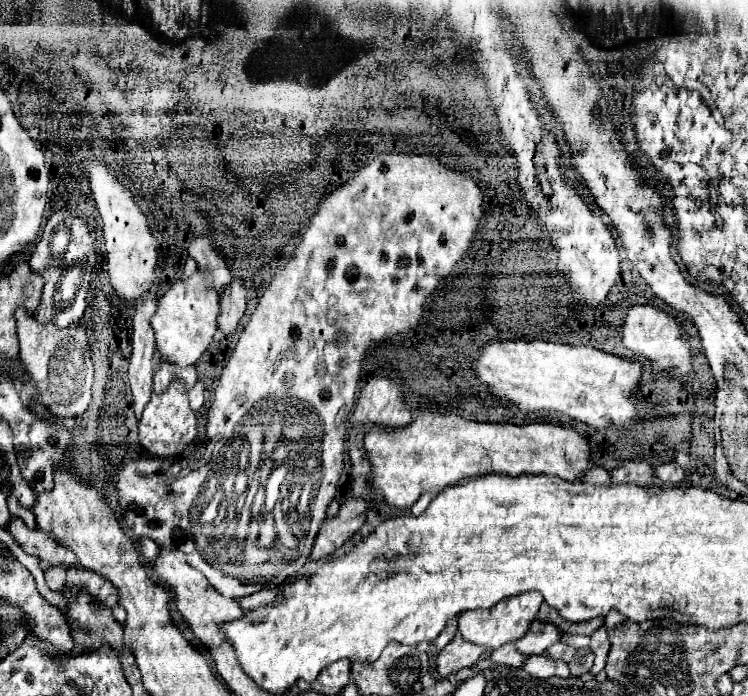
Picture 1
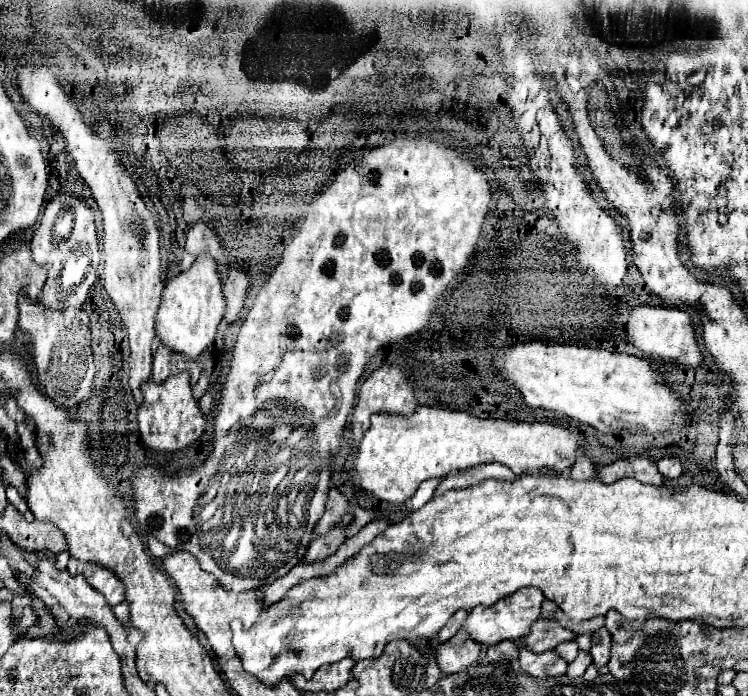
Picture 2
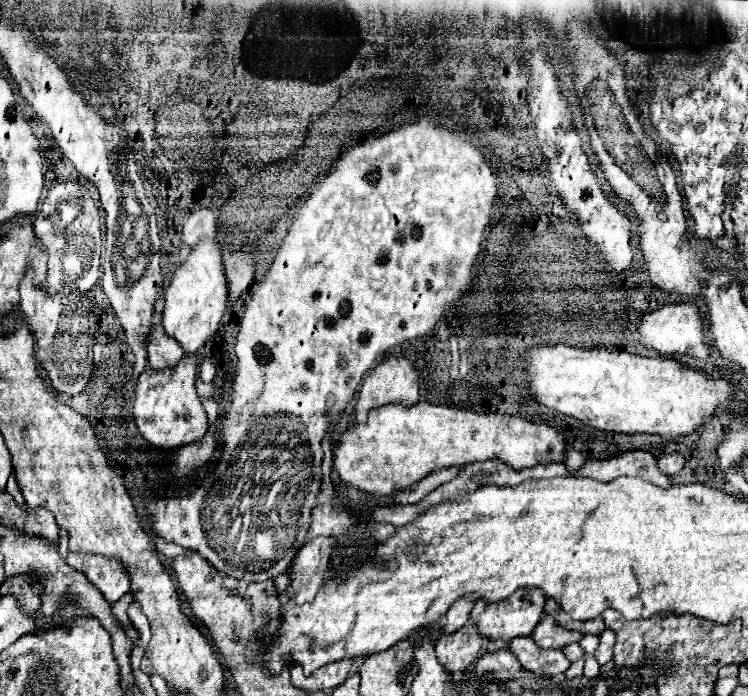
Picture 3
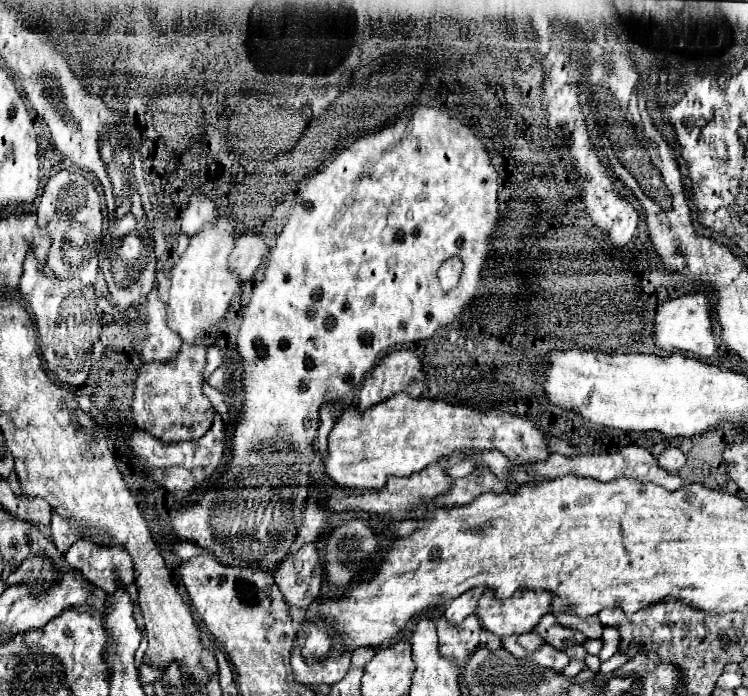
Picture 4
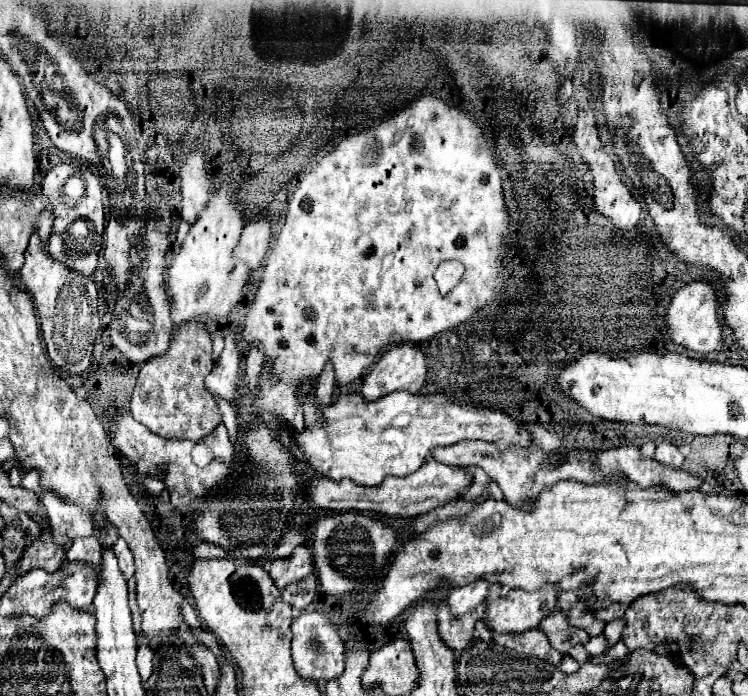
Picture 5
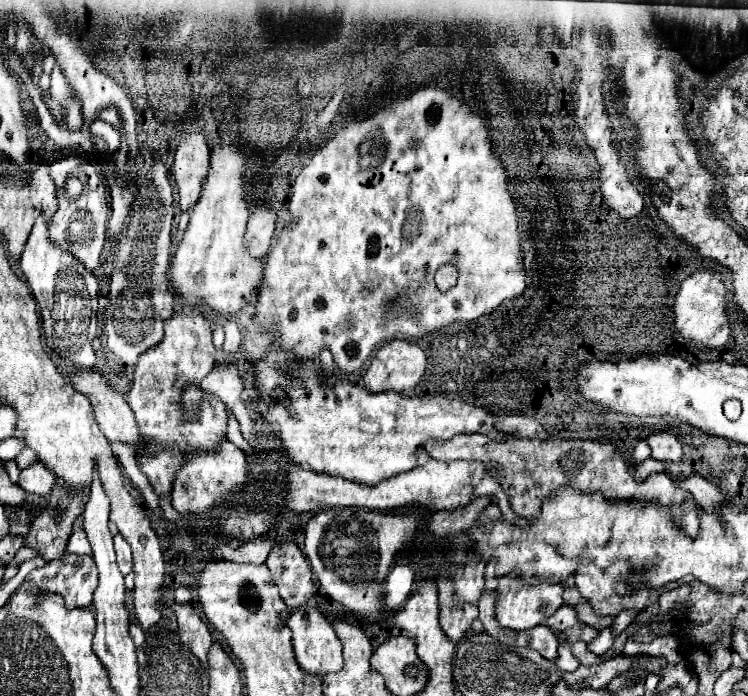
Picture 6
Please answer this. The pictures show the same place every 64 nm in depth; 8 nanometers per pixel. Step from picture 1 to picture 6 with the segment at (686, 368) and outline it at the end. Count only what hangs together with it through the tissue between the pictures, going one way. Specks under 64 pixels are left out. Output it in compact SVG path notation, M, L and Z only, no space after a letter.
M700 268L680 284L678 294L674 296L674 328L686 342L698 348L712 350L722 348L728 342L732 330L726 314L726 286L720 272Z

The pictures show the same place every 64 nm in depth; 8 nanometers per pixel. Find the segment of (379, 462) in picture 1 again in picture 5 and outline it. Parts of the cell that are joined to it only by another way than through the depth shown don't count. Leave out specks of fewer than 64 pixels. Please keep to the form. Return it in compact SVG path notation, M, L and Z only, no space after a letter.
M300 390L300 400L304 402L304 420L306 430L302 434L294 436L294 442L298 444L300 452L308 458L308 466L334 482L340 480L352 480L360 486L378 486L386 476L408 476L416 472L430 456L434 448L440 446L452 446L460 440L482 440L492 442L500 450L506 450L510 446L528 448L532 442L530 432L522 426L522 422L510 418L504 412L484 410L470 404L456 404L448 400L442 394L410 394L410 392L392 392L380 400L366 402L360 394L344 394L340 396L332 406L320 410L316 406L314 394L304 394Z

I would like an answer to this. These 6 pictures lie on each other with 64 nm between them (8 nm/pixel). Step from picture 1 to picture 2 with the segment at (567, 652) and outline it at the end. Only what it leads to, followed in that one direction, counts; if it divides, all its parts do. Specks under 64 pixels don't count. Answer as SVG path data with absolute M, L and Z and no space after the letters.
M572 640L572 642L564 642L564 644L558 644L556 650L554 650L558 656L564 656L566 662L572 662L574 656L578 654L578 644Z

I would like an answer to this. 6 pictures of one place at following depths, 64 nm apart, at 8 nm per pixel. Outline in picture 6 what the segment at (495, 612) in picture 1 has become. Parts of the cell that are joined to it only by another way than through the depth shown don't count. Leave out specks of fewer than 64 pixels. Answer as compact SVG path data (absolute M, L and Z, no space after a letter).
M514 574L498 578L494 590L496 590L496 620L498 620L498 624L502 628L510 628L516 632L530 630L538 624L544 624L544 620L548 616L552 616L562 606L562 592L564 592L564 588L560 584L548 584L542 580L536 588L528 588L524 584L524 580L520 580Z

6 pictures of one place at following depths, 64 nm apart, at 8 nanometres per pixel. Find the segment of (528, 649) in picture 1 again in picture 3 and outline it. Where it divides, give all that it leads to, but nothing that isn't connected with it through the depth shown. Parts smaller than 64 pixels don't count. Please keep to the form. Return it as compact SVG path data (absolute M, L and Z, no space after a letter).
M542 616L542 620L536 624L536 632L532 632L532 640L540 648L564 648L566 644L578 642L580 638L580 632L572 632L558 624L552 624L550 616Z

